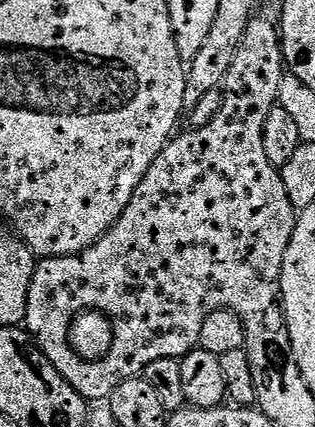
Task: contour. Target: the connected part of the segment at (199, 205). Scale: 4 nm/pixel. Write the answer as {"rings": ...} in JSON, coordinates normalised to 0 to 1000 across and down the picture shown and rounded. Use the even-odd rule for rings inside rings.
{"rings":[[[810,37],[787,56],[787,75],[775,75],[775,94],[749,122],[749,141],[737,141],[737,159],[711,194],[711,227],[698,262],[670,286],[625,300],[594,302],[594,314],[568,311],[543,323],[540,335],[495,365],[483,393],[470,393],[470,412],[444,422],[444,440],[419,459],[406,487],[381,506],[362,532],[305,571],[292,571],[263,595],[232,595],[200,604],[137,604],[111,621],[102,665],[89,689],[79,770],[146,829],[152,845],[254,918],[276,937],[295,932],[346,934],[349,920],[394,890],[435,885],[483,852],[483,843],[511,838],[590,836],[629,810],[635,778],[648,768],[648,749],[689,726],[746,726],[768,756],[781,761],[781,799],[787,810],[902,810],[902,787],[921,787],[908,768],[908,738],[895,731],[895,630],[902,628],[902,590],[914,590],[914,571],[927,562],[933,527],[946,520],[927,468],[902,440],[902,422],[886,391],[851,375],[851,356],[838,347],[838,290],[851,281],[851,262],[883,246],[883,218],[895,204],[895,185],[911,180],[914,157],[895,126],[895,84],[879,59],[851,44]],[[270,735],[327,735],[349,752],[349,782],[362,792],[311,792],[311,763],[298,754],[235,754]]]}

